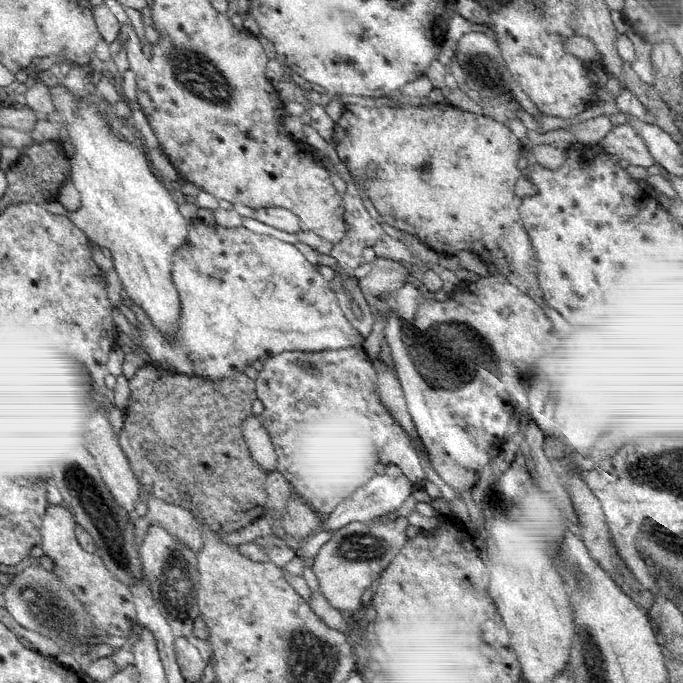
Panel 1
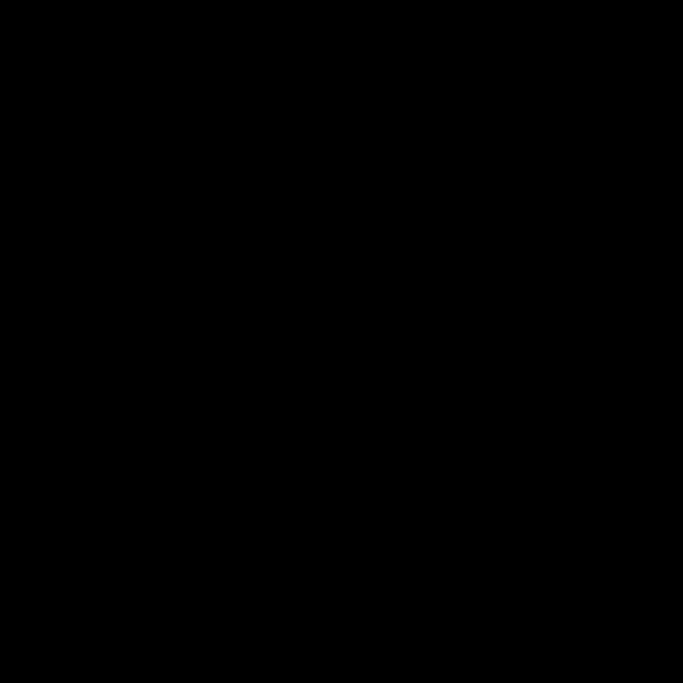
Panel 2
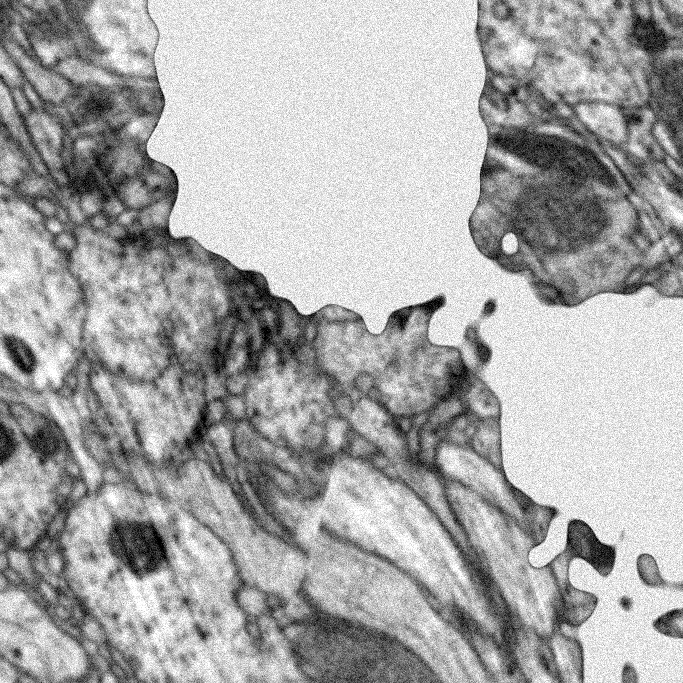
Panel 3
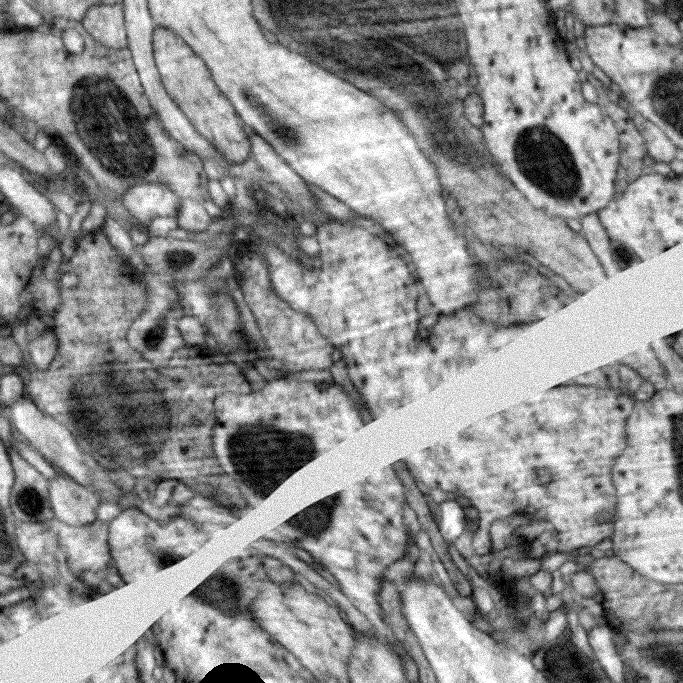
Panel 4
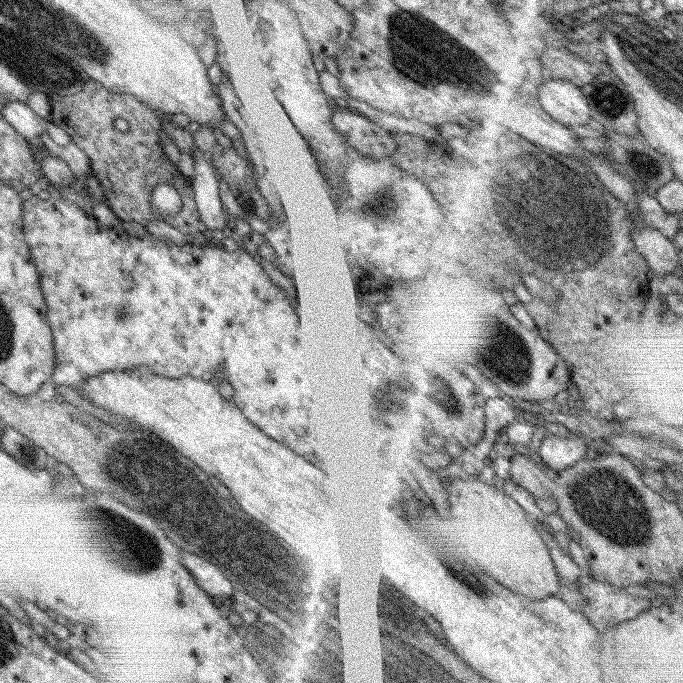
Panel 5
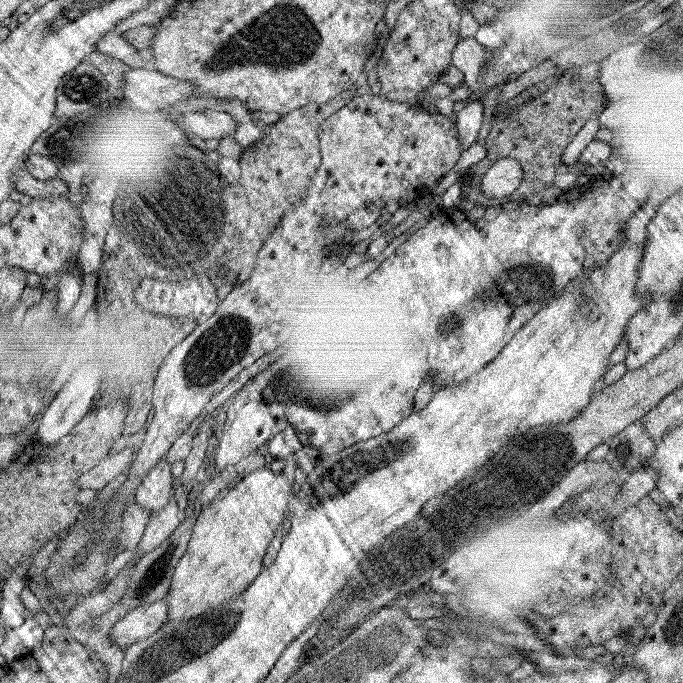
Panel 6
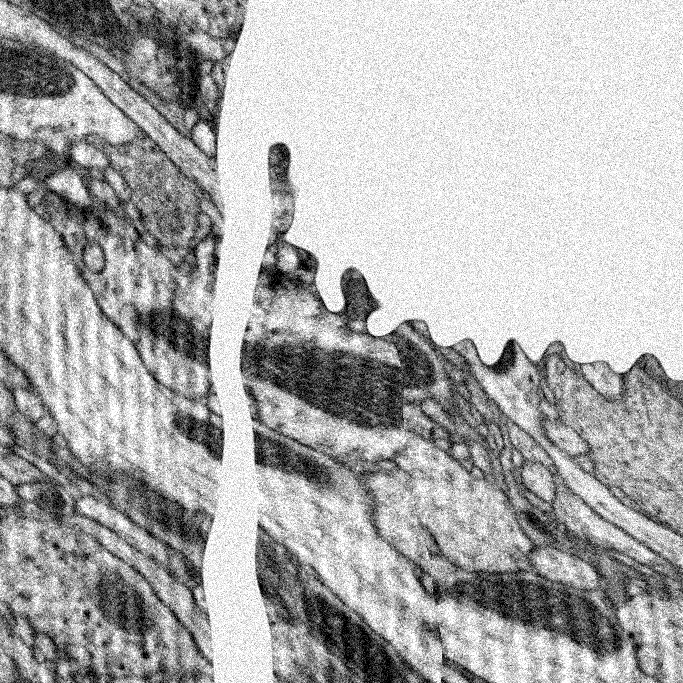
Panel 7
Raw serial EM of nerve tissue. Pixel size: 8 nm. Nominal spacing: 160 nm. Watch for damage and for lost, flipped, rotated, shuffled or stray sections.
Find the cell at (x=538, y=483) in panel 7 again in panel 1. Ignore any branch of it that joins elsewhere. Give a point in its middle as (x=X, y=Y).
(x=352, y=561)

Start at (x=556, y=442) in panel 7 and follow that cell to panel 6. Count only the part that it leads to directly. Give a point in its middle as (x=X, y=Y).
(x=109, y=467)

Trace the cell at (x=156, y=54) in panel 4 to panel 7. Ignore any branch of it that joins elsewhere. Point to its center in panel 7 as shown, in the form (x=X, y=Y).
(x=476, y=523)

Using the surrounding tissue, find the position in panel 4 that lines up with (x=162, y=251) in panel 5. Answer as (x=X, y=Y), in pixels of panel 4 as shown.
(x=500, y=498)

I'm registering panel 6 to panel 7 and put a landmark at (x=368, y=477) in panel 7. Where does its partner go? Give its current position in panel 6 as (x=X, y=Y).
(x=322, y=461)

